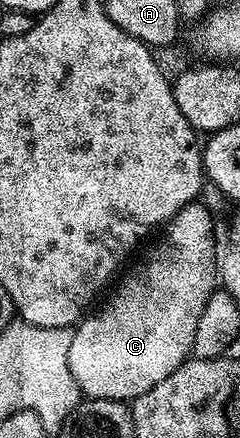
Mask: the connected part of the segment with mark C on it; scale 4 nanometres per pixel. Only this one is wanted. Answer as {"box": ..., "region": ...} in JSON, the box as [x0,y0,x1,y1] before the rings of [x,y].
{"box":[69,201,217,401],"region":[[[203,201],[183,207],[166,224],[162,235],[163,240],[152,249],[143,268],[133,272],[96,315],[88,314],[73,330],[72,344],[69,345],[69,369],[86,398],[134,401],[149,393],[153,385],[161,385],[161,381],[187,362],[192,354],[193,337],[197,337],[197,321],[201,321],[201,313],[205,313],[209,297],[217,290],[217,230],[211,220],[210,209]]]}

